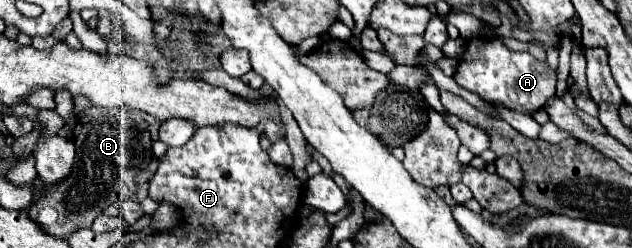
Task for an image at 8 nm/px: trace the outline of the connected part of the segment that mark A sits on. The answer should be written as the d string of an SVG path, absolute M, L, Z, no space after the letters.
M499 38L487 40L481 46L465 48L465 54L459 60L455 82L469 92L479 94L493 106L503 106L513 112L535 112L545 106L549 98L555 96L557 74L549 64L539 64L527 52L509 50Z

